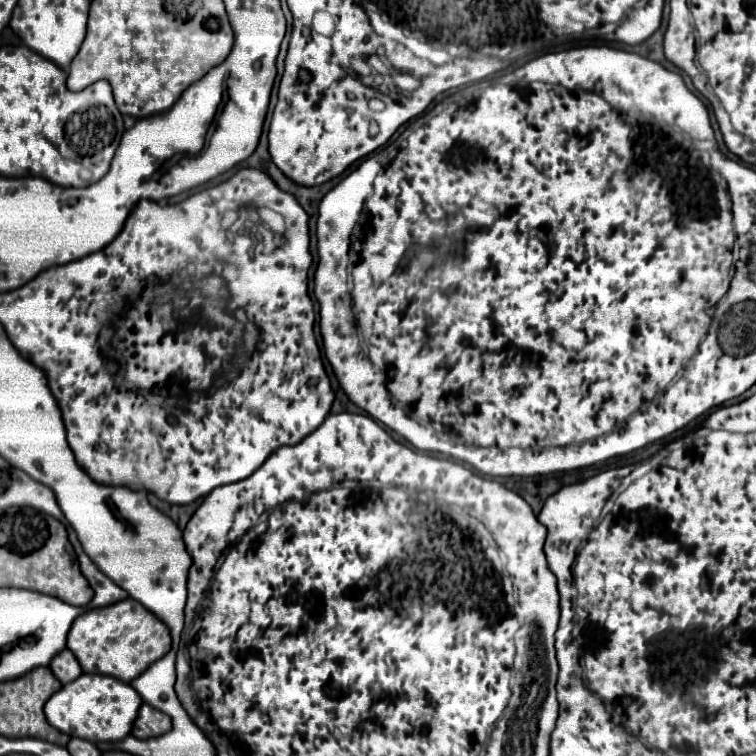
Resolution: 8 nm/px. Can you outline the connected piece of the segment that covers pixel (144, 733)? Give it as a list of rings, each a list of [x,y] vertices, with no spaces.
[[[143,703],[141,711],[139,711],[139,719],[135,721],[131,735],[139,737],[139,739],[151,739],[151,737],[165,735],[167,731],[171,731],[171,719],[167,715],[163,715],[161,711],[157,711],[155,707]]]

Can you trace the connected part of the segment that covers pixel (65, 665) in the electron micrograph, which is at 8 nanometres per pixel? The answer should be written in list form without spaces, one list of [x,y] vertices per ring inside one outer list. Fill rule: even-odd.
[[[65,649],[61,651],[53,661],[51,661],[51,671],[55,673],[55,677],[65,685],[65,683],[71,683],[71,679],[77,679],[83,671],[81,671],[81,665],[79,661],[75,659],[75,655]]]

